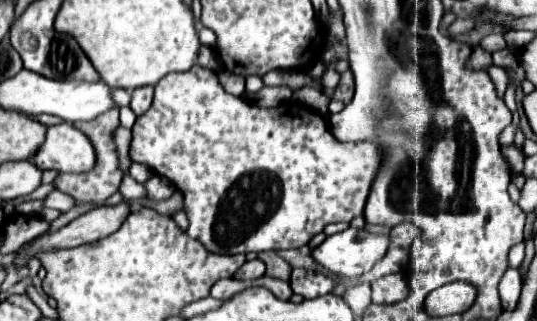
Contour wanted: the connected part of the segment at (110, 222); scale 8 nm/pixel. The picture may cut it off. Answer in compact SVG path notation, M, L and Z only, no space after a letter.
M118 203L118 205L112 205L112 207L108 207L108 205L96 207L96 209L80 215L78 219L74 219L72 223L68 223L60 231L36 239L34 245L28 251L16 255L16 263L18 265L26 263L28 259L34 257L34 253L38 249L78 247L78 245L84 245L84 243L94 243L94 241L98 241L106 235L112 235L114 231L118 231L122 227L128 213L130 213L128 203Z

